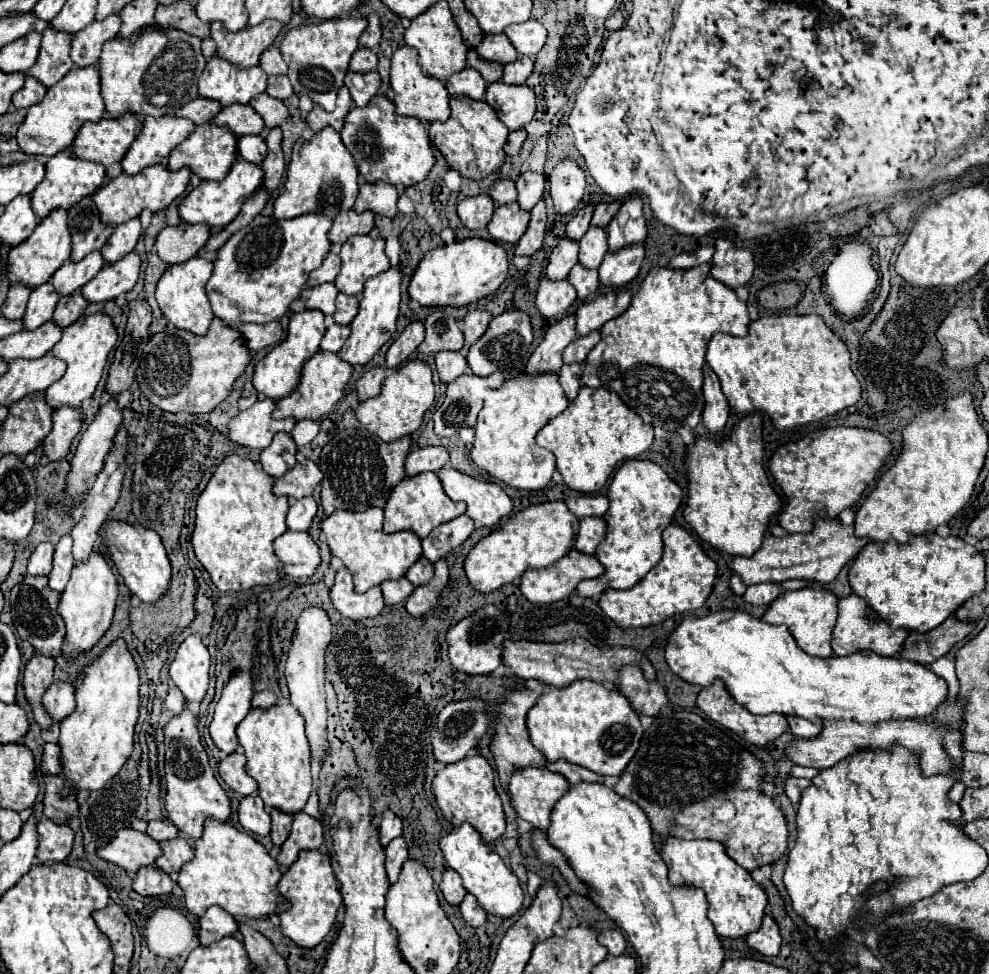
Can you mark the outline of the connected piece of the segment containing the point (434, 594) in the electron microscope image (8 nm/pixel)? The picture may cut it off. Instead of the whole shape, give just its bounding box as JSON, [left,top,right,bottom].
[405,560,449,618]

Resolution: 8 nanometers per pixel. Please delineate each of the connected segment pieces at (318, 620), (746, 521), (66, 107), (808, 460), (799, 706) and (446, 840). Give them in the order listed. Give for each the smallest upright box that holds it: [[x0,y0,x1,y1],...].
[[285,606,333,760],[683,414,783,556],[17,66,105,156],[769,428,891,532],[667,612,949,740],[439,822,523,918]]

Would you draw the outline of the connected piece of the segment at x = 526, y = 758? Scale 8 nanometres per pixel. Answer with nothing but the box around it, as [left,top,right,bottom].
[491,690,547,790]

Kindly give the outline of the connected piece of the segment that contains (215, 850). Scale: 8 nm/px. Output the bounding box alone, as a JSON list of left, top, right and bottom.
[177,818,289,918]

